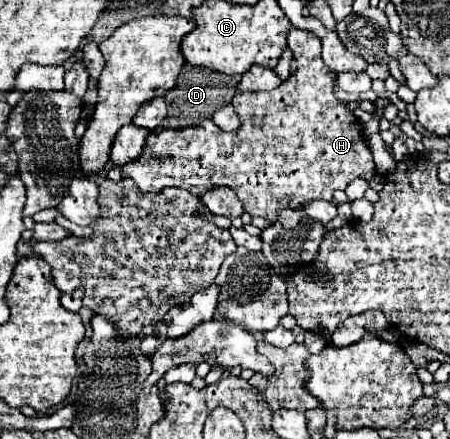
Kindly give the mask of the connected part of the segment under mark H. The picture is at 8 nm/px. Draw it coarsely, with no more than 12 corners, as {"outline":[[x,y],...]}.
{"outline":[[322,41],[236,93],[242,121],[150,133],[122,167],[144,193],[226,185],[250,217],[332,201],[374,161],[332,93]]}

